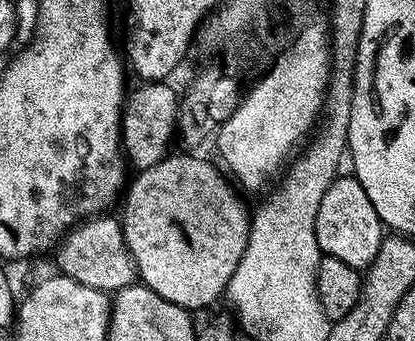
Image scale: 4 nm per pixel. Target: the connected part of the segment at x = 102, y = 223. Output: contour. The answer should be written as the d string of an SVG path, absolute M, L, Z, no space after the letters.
M96 214L75 225L59 241L55 252L59 275L68 276L74 282L82 282L82 286L90 286L99 292L114 294L137 283L138 277L136 264L124 241L121 221L108 215L112 214Z

